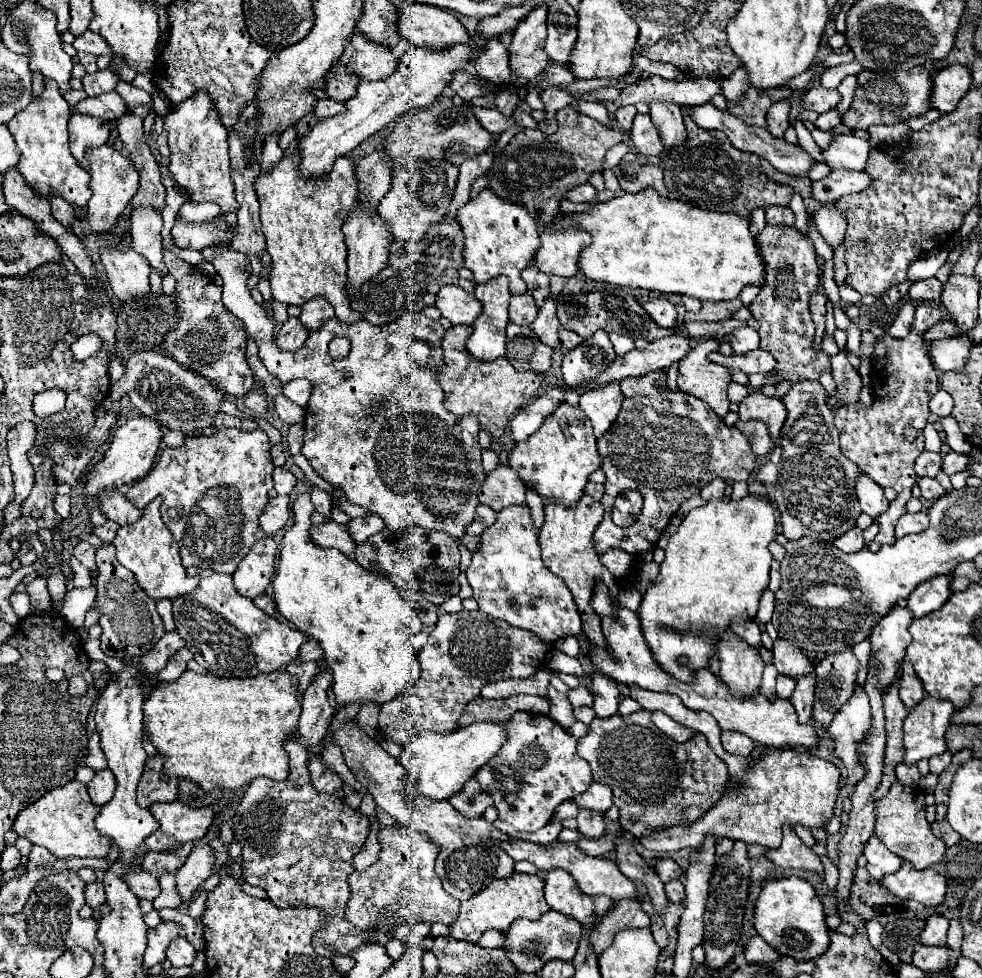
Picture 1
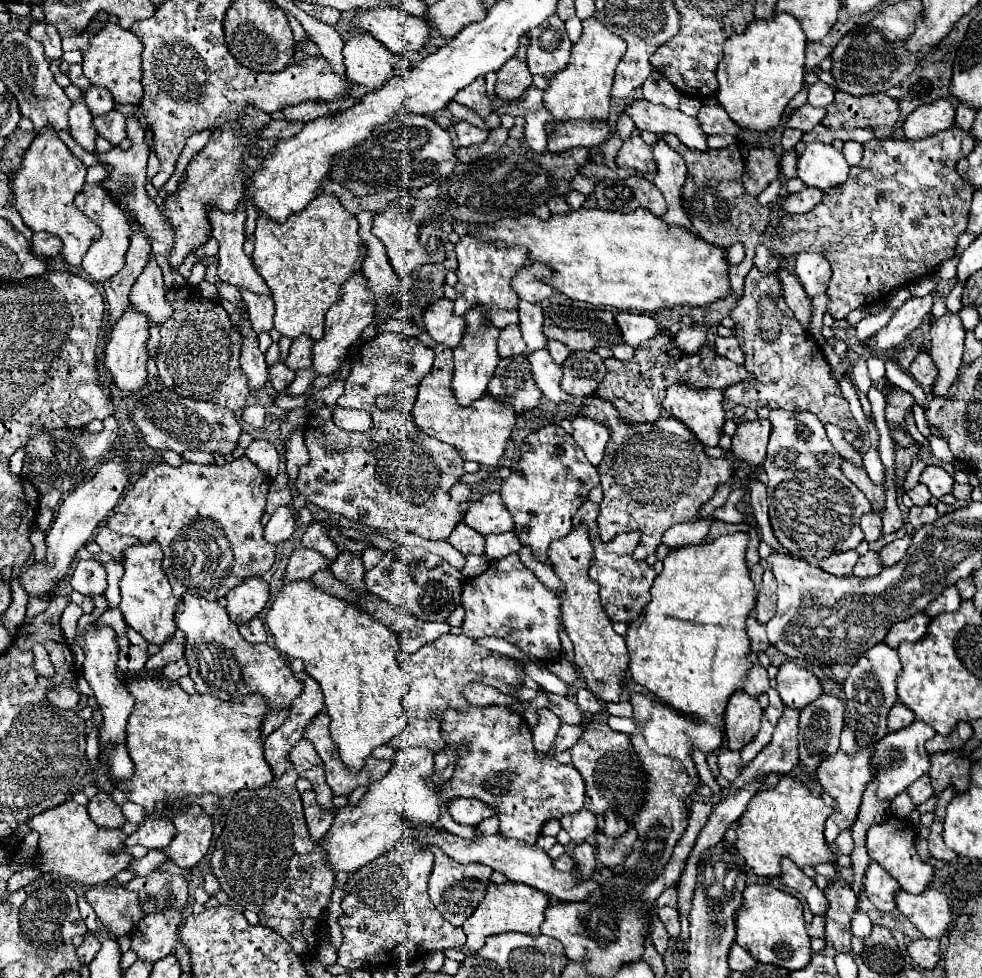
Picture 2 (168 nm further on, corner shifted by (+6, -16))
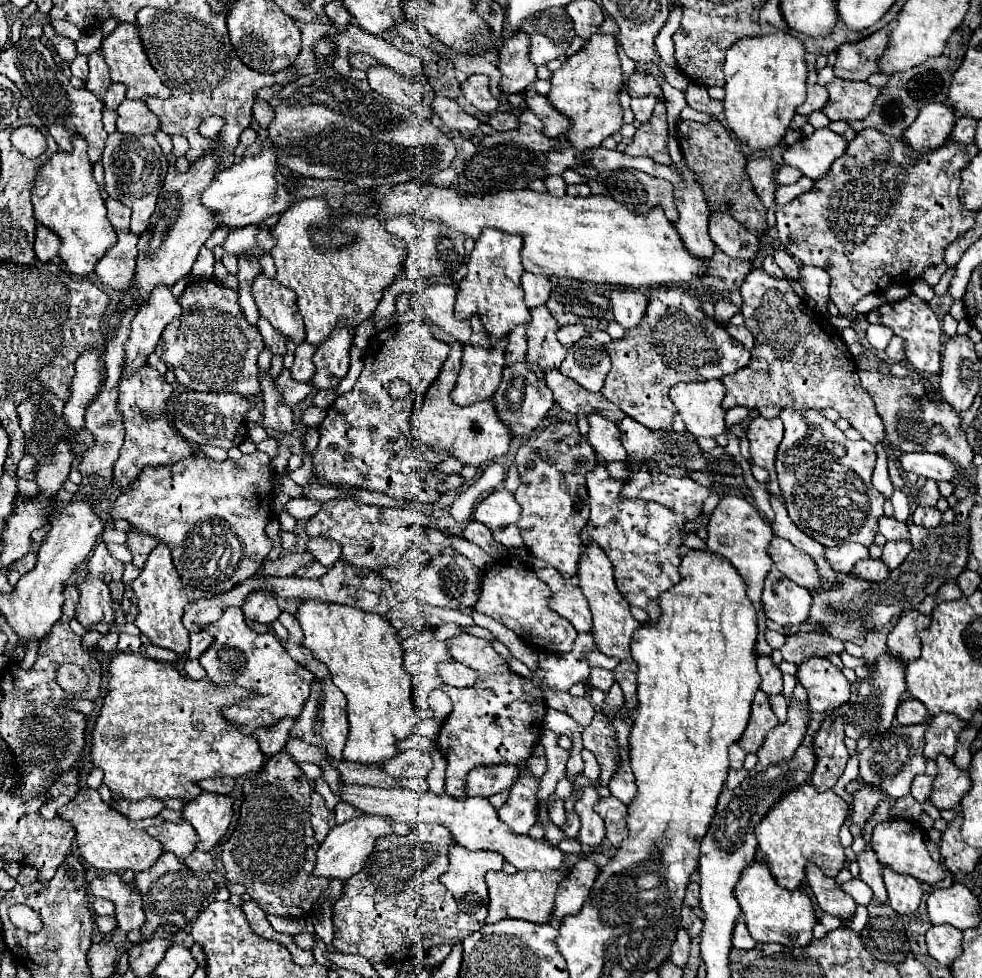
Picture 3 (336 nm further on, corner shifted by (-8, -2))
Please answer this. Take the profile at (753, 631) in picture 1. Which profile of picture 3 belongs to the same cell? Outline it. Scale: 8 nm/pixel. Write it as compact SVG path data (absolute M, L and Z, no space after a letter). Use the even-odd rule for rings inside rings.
M768 656L758 658L758 674L762 676L760 690L764 694L772 696L772 694L780 694L782 692L782 672L780 672L780 668L776 668L772 664L772 660Z

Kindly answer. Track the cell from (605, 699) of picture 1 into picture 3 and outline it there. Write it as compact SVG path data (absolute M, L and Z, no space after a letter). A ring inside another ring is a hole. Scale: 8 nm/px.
M592 668L592 672L590 672L590 684L594 688L600 688L602 692L608 692L610 686L614 684L614 672L604 670L604 668Z

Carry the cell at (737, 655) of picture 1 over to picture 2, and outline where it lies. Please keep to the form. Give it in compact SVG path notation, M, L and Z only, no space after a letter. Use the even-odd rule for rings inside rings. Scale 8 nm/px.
M736 690L726 706L724 712L724 726L728 736L730 750L742 750L760 730L760 716L762 708L756 696L750 696L744 690Z

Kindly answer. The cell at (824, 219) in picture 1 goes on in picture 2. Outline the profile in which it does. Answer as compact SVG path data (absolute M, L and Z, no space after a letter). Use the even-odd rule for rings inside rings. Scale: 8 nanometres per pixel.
M806 250L796 256L796 274L808 296L814 298L828 288L828 280L832 278L832 268L824 252Z

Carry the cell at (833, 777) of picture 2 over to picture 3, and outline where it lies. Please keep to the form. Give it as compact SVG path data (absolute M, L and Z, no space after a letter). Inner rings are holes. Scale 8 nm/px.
M862 786L860 792L854 796L854 812L850 814L850 832L852 836L862 836L864 826L874 816L874 810L880 806L880 802L886 798L880 790L870 790L870 786Z

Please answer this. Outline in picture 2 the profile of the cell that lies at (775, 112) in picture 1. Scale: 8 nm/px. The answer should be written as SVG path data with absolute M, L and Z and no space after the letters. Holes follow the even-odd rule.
M754 148L748 152L746 172L742 176L748 194L758 196L780 174L780 156L770 148Z

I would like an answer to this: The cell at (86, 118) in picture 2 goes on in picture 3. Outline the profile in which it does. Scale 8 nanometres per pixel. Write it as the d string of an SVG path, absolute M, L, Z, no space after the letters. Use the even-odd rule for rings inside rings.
M100 48L88 56L88 66L90 66L90 74L86 80L86 88L90 92L94 92L98 98L102 98L102 90L106 90L106 86L110 86L110 72L102 58Z

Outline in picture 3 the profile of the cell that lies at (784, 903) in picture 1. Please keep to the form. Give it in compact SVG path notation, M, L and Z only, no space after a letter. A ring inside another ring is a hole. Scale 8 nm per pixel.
M752 862L742 870L742 876L734 888L734 896L746 918L748 932L756 942L776 942L784 946L806 946L812 940L812 928L816 924L814 906L800 890L786 890L778 886L766 864Z

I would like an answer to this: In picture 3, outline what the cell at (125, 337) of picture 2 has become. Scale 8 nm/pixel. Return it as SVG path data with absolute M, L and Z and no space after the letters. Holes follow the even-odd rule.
M150 366L138 370L138 374L126 374L120 380L120 398L118 412L122 414L124 426L124 444L120 450L120 458L114 464L114 484L124 492L128 486L140 476L144 466L162 466L174 464L182 458L188 458L194 450L192 444L170 424L166 404L172 396L172 386L164 382L164 378Z

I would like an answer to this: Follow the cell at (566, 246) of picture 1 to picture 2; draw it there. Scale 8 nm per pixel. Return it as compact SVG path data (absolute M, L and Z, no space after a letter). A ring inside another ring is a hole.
M534 262L530 266L524 266L520 268L520 272L514 276L512 280L512 288L516 290L516 294L522 298L522 300L528 300L528 302L542 302L546 298L550 298L556 290L546 284L546 282L540 282L540 278L548 278L552 274L552 270L548 268L548 264L542 264L542 262Z

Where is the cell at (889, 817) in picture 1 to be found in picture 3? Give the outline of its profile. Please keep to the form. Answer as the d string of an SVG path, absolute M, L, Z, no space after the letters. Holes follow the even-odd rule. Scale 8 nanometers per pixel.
M886 820L886 822L880 822L876 824L874 832L872 832L872 850L876 852L878 860L882 866L888 866L890 870L898 872L898 874L908 874L908 876L914 876L916 880L928 884L928 886L934 886L936 882L940 882L944 878L944 868L940 862L934 862L926 850L926 844L924 844L924 836L922 832L910 824L910 822L904 822L904 820Z

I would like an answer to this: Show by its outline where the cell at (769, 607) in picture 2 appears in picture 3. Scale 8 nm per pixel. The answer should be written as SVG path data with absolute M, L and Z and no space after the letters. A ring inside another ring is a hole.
M774 568L766 576L766 586L762 594L762 604L766 616L780 626L802 624L808 618L812 596L806 588L790 582L786 576L778 574Z

